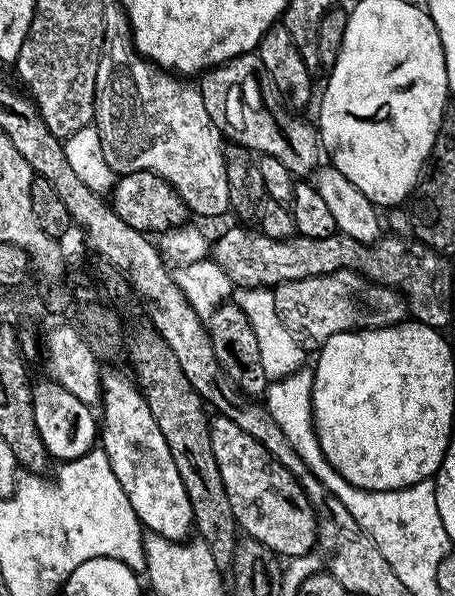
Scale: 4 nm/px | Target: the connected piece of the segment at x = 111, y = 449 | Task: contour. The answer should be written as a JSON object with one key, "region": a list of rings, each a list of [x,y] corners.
{"region":[[[107,370],[102,376],[101,407],[100,446],[108,453],[112,473],[116,473],[116,481],[120,481],[120,489],[124,489],[128,501],[132,501],[139,523],[147,532],[165,539],[185,540],[194,526],[192,501],[188,501],[176,461],[168,453],[168,441],[164,441],[164,433],[160,433],[160,425],[156,425],[146,398],[131,380],[129,383],[124,376]]]}

